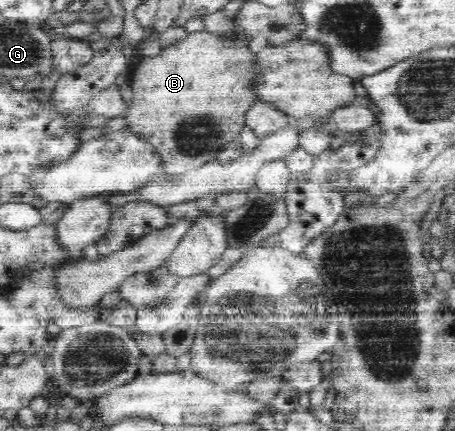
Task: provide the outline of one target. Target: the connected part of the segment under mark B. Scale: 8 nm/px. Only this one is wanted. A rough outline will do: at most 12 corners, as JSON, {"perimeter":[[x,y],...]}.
{"perimeter":[[252,34],[140,61],[127,127],[165,172],[216,160],[260,100]]}

